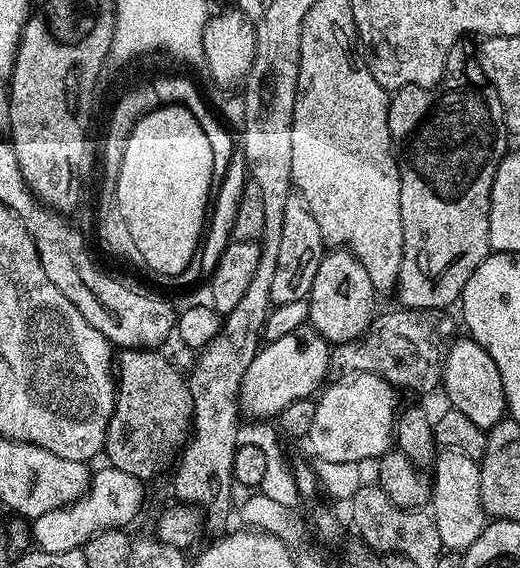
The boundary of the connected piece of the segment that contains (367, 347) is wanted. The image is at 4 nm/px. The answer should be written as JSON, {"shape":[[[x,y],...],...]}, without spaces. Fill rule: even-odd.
{"shape":[[[396,308],[394,312],[379,313],[372,319],[363,338],[339,343],[331,349],[329,373],[336,380],[352,377],[356,374],[372,374],[384,378],[393,386],[406,388],[418,394],[428,394],[439,389],[443,381],[443,355],[447,344],[455,337],[456,324],[448,310]]]}

